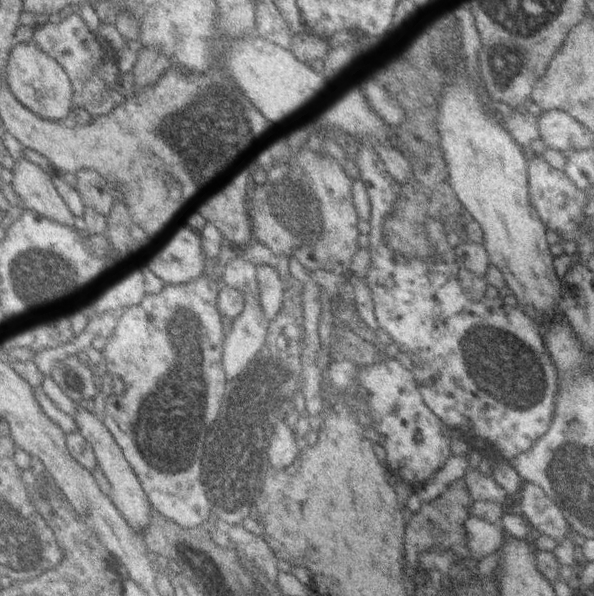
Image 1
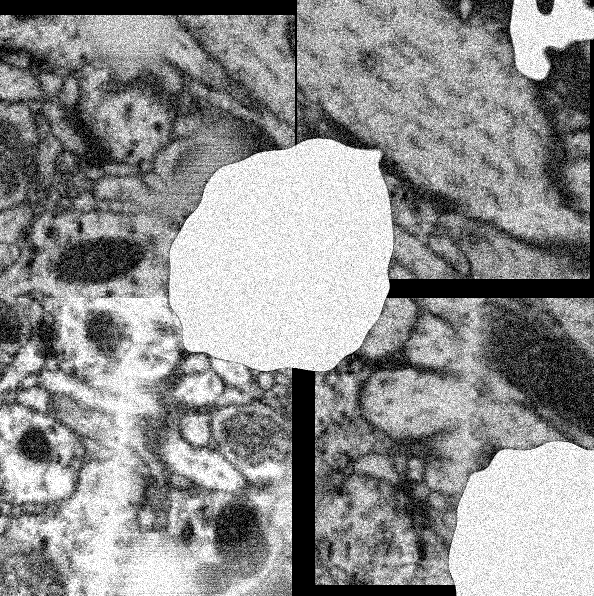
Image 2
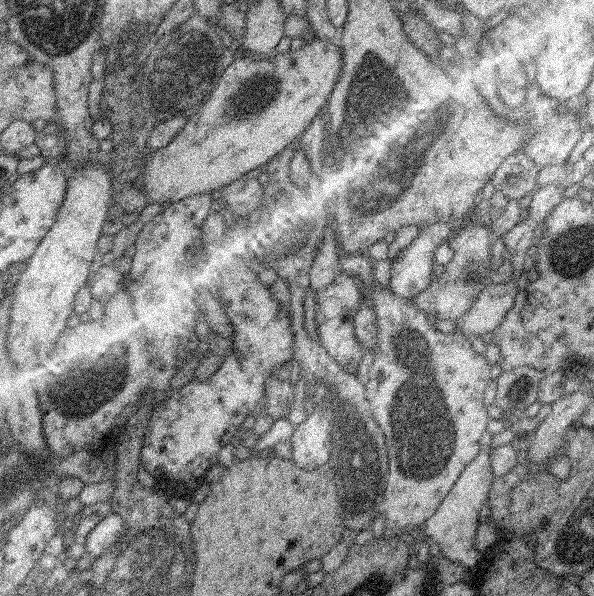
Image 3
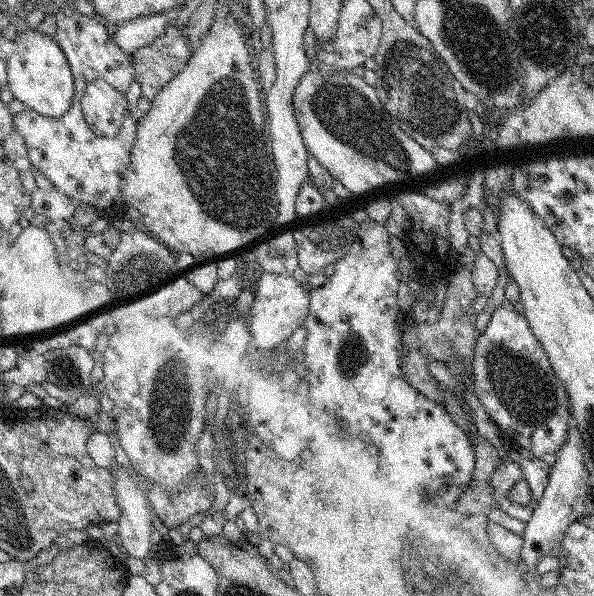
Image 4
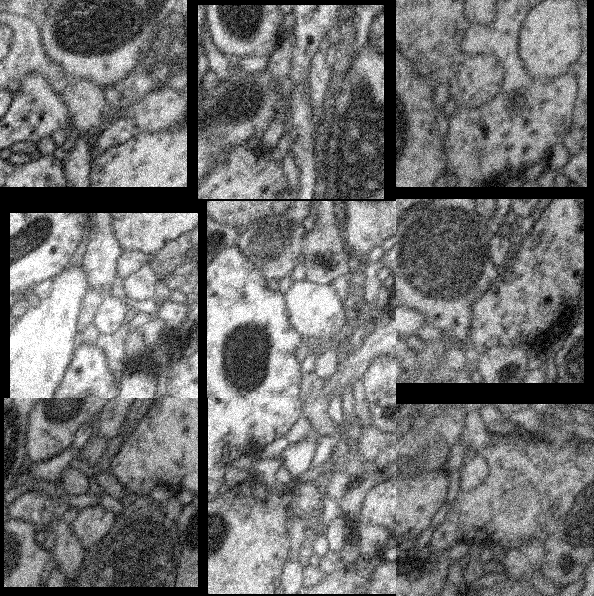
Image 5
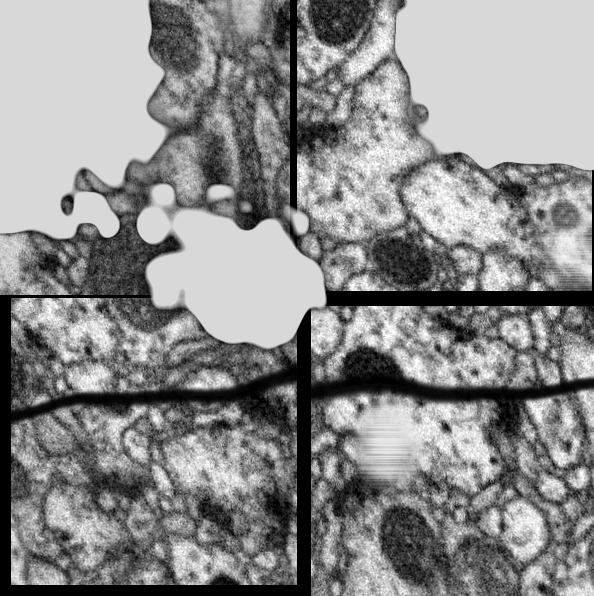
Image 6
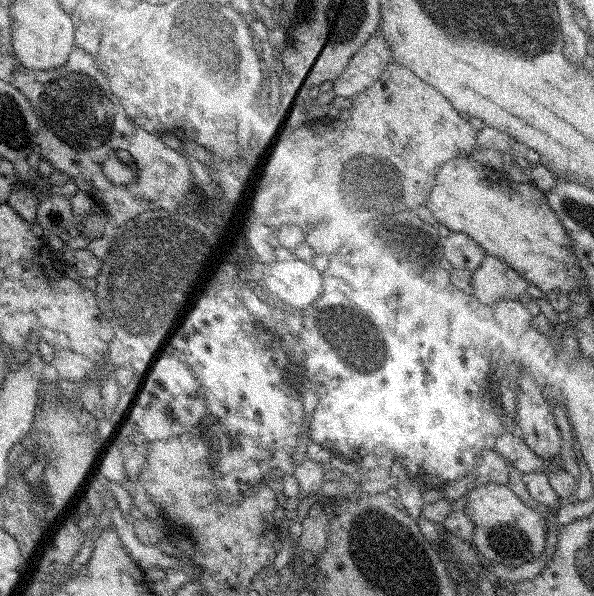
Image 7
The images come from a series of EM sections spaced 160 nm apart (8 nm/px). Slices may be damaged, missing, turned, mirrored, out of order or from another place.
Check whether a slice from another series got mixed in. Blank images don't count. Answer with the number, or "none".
2

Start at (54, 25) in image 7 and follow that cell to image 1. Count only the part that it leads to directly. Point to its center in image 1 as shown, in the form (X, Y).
(35, 80)

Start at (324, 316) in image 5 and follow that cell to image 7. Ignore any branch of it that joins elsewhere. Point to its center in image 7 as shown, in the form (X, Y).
(295, 283)

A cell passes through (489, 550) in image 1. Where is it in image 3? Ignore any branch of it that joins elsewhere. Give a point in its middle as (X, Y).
(110, 530)

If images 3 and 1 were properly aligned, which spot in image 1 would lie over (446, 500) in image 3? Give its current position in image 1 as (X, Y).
(147, 494)

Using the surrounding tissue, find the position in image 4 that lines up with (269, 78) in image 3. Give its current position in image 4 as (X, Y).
(327, 92)

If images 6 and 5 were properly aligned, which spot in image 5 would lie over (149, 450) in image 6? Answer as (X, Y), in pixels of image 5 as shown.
(453, 485)

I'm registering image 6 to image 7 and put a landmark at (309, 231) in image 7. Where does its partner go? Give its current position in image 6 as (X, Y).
(333, 261)

